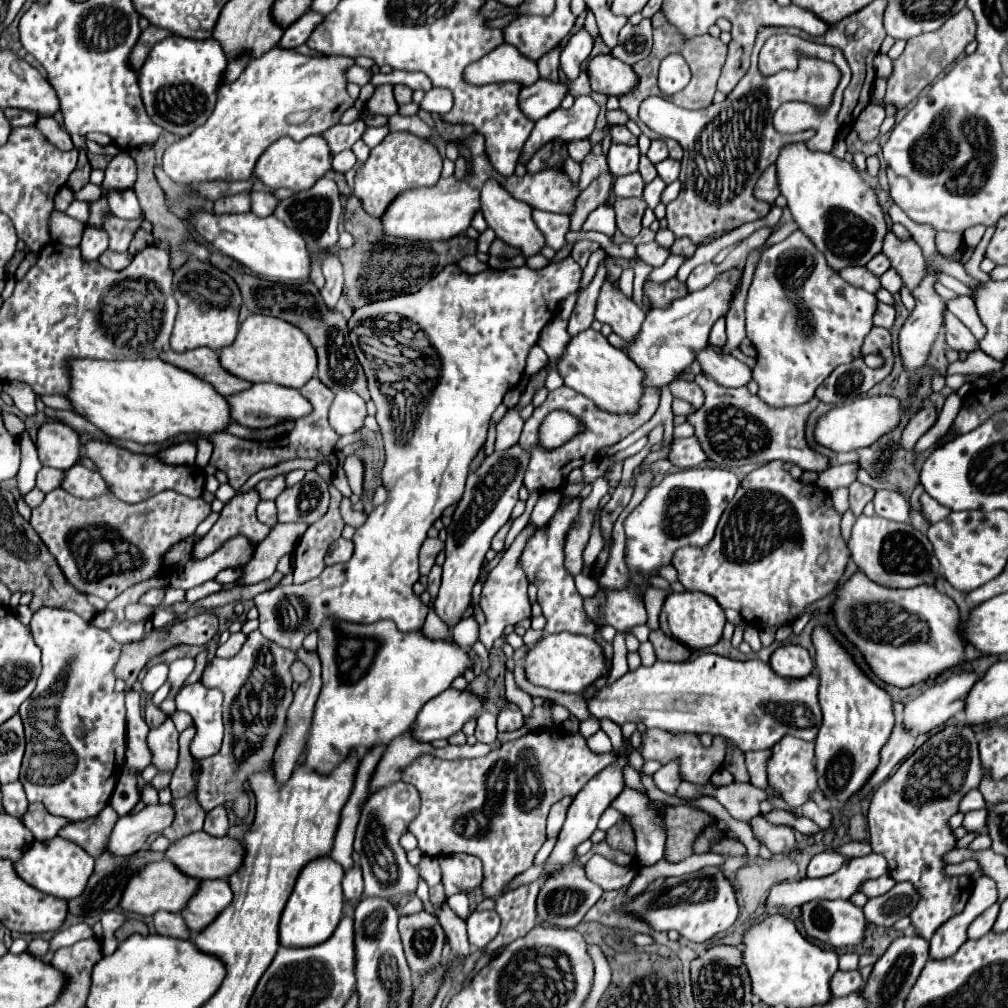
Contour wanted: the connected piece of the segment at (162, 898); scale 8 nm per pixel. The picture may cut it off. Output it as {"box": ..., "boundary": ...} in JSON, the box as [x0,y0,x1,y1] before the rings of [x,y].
{"box":[121,858,201,916],"boundary":[[[167,858],[161,862],[147,864],[129,884],[125,886],[123,898],[121,898],[121,908],[127,912],[137,912],[143,916],[151,916],[157,910],[167,910],[167,912],[181,912],[189,900],[193,898],[193,892],[197,892],[201,882],[197,878],[191,878],[183,874],[179,868],[175,868]]]}

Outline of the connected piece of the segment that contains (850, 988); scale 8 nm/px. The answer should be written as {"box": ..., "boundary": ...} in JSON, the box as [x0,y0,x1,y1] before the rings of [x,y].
{"box":[831,970,863,996],"boundary":[[[839,970],[831,982],[833,996],[849,996],[853,992],[859,992],[861,986],[863,986],[863,978],[859,970],[851,970],[851,972]]]}

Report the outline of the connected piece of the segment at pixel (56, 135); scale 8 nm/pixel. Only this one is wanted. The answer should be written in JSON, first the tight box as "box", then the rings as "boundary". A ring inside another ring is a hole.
{"box":[35,118,73,150],"boundary":[[[37,118],[35,122],[35,128],[41,130],[41,134],[51,142],[55,144],[59,150],[69,150],[73,148],[73,142],[71,142],[71,136],[57,124],[55,118]]]}

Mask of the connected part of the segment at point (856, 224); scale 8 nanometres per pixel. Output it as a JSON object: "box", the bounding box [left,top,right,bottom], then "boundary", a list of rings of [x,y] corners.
{"box":[775,142,887,270],"boundary":[[[791,142],[779,150],[775,168],[779,192],[787,198],[787,208],[791,210],[793,220],[805,232],[805,236],[813,240],[817,250],[823,252],[831,268],[841,270],[845,266],[865,266],[875,254],[881,252],[881,240],[887,234],[883,212],[871,186],[863,182],[859,172],[849,162],[839,160],[827,152],[813,152],[805,142]]]}

